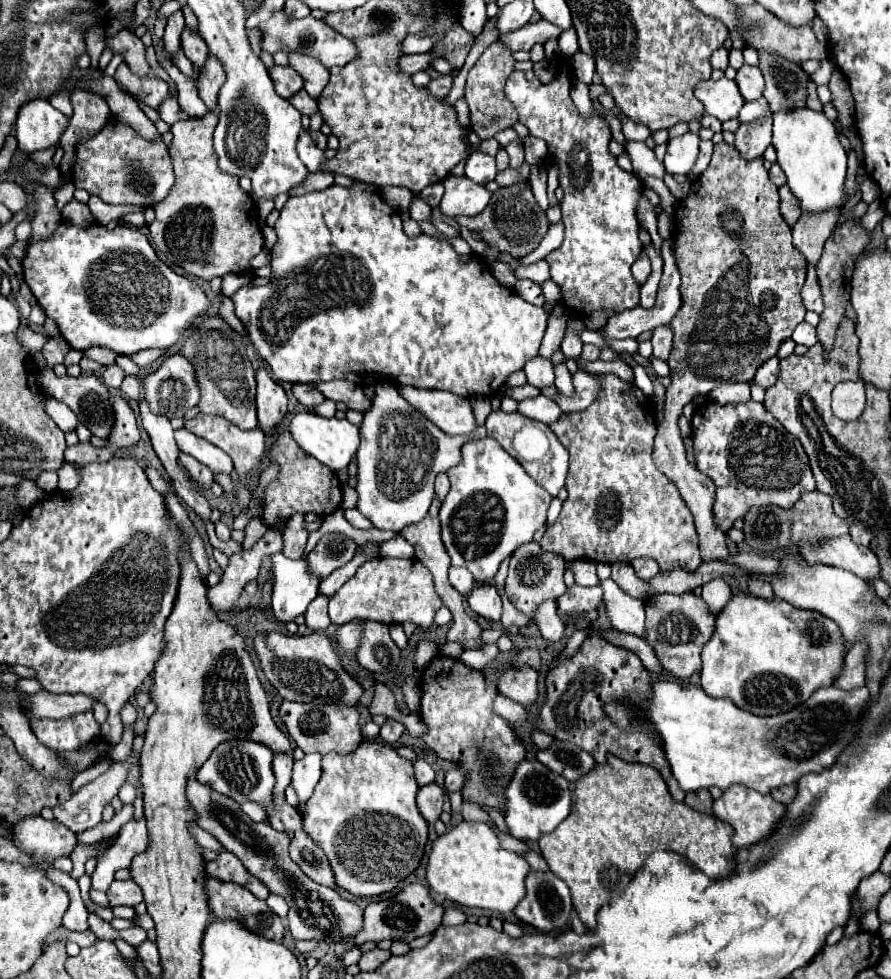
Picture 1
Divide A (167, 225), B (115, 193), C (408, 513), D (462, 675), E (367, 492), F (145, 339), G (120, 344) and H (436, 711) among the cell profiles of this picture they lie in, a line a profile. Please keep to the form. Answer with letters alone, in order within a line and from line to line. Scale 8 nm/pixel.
A
B
C E
D H
F G

